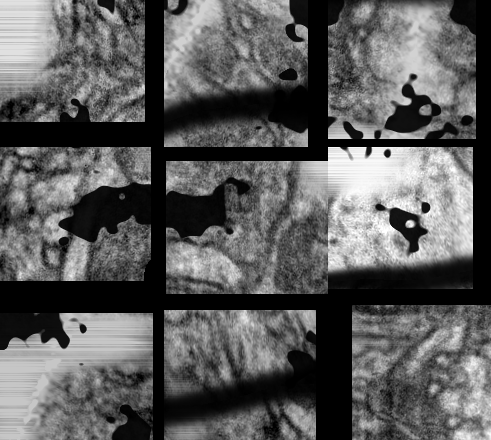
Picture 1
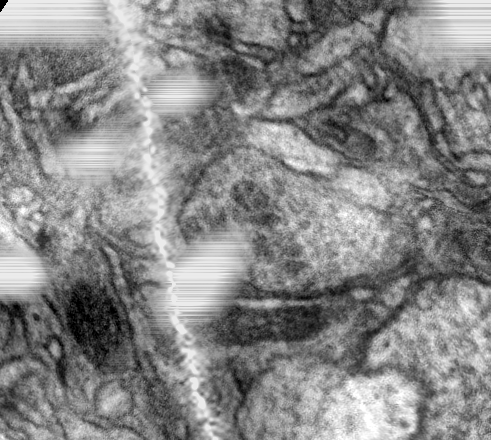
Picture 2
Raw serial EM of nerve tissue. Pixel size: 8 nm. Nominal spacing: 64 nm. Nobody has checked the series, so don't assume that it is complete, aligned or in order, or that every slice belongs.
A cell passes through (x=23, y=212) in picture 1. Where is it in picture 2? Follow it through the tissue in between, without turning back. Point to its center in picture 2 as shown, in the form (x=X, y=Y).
(x=161, y=34)

